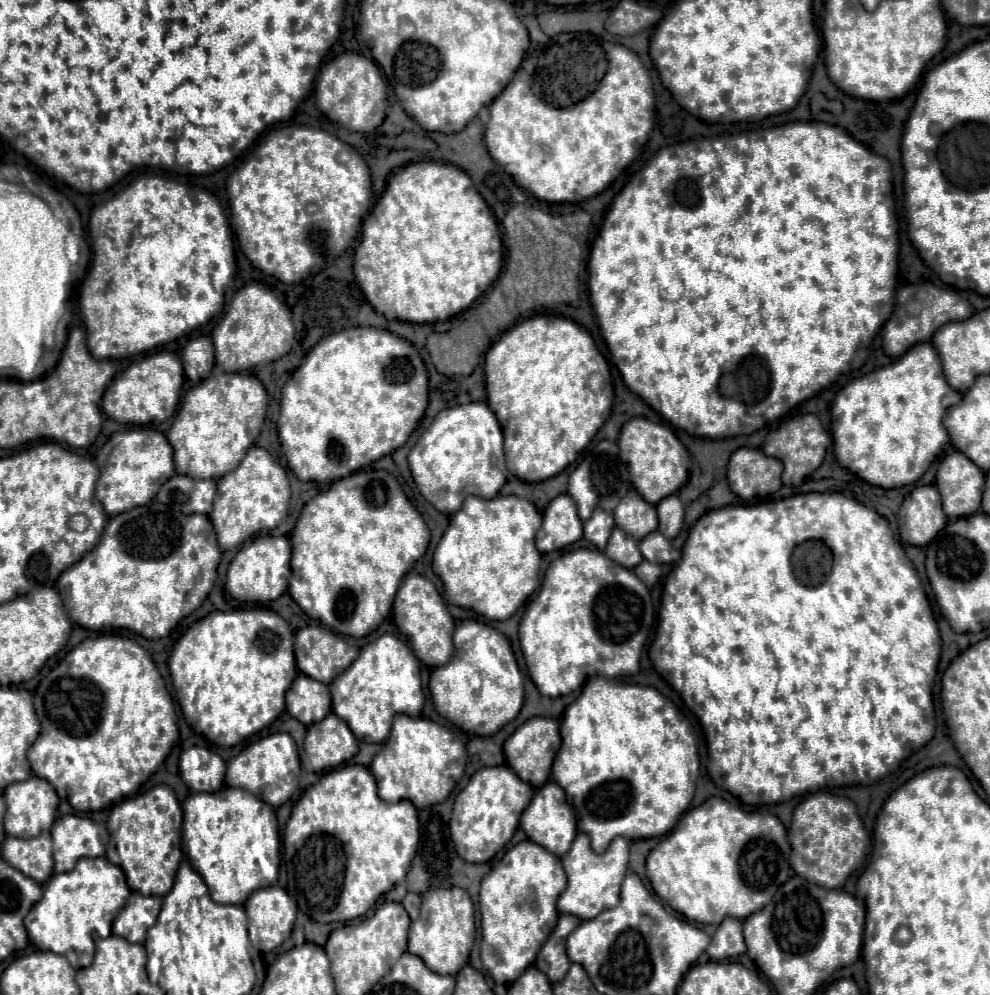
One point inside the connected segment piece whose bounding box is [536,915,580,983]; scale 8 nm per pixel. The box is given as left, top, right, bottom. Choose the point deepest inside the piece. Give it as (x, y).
(552, 960)

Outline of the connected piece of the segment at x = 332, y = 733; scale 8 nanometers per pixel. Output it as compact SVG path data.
M330 713L328 717L324 717L324 721L307 727L300 757L305 770L317 773L352 759L356 753L356 737L348 729L348 725L340 721L340 717Z

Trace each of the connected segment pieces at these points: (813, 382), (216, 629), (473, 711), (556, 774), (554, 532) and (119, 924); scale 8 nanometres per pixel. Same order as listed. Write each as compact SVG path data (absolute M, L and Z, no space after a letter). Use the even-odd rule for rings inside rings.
M794 121L716 139L694 139L660 149L616 195L604 217L600 235L592 243L588 261L590 303L614 365L620 369L628 389L640 395L674 427L680 427L694 437L724 439L750 435L762 429L764 423L784 417L790 409L816 395L844 371L862 367L862 349L874 339L876 331L894 308L898 234L892 193L890 163L870 149L866 151L844 127L822 121ZM700 177L710 177L712 189L698 189L696 181Z
M272 609L214 611L194 623L174 645L168 669L190 727L220 747L232 747L285 710L286 689L297 675L294 633Z
M476 619L456 622L452 633L452 659L448 665L431 669L430 693L436 711L465 733L490 737L508 725L522 709L524 683L510 641L486 623Z
M594 677L584 685L580 697L566 707L560 735L562 745L554 757L550 779L568 793L578 829L590 835L596 853L604 853L614 837L636 841L666 835L688 809L700 767L696 737L688 719L658 689Z
M558 495L544 509L544 521L536 535L540 553L550 553L576 543L582 537L582 521L576 513L576 503L568 495Z
M132 893L124 909L118 913L112 925L112 933L124 937L130 943L144 943L146 931L156 923L156 917L160 915L160 905L162 897Z

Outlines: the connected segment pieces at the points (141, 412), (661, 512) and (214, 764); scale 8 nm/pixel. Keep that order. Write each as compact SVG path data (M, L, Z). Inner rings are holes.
M154 353L132 363L124 373L120 373L102 397L102 411L118 423L148 425L152 421L166 421L174 415L180 399L180 389L184 383L184 369L176 355Z
M678 495L666 497L664 501L660 501L660 505L656 505L658 511L658 531L664 533L664 537L674 539L678 535L678 531L682 529L682 521L684 521L684 507L682 501L678 499Z
M190 747L180 755L180 775L192 793L214 793L224 785L226 763L206 747Z

